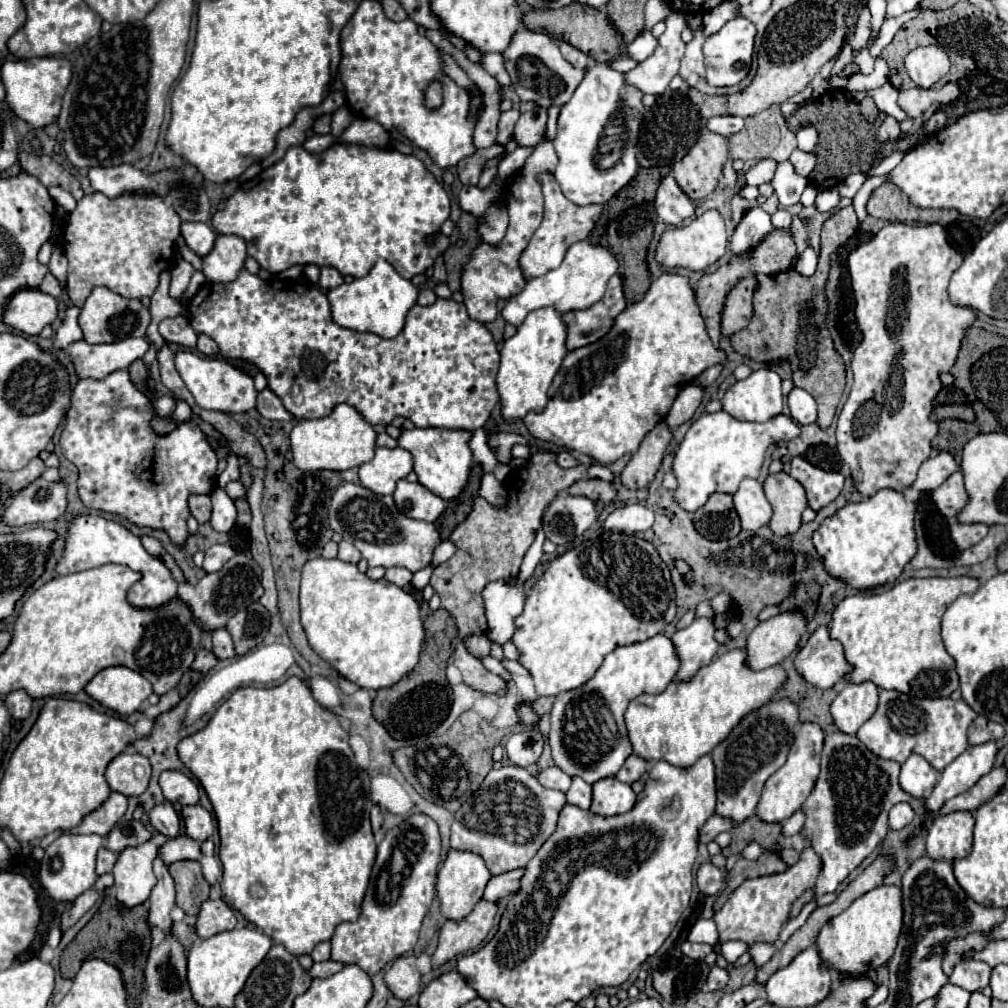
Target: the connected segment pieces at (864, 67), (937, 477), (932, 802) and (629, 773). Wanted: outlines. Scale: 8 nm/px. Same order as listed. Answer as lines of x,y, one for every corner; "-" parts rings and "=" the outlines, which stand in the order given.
860,51
860,55
854,57
854,63
858,65
860,73
864,73
864,75
870,75
874,71
874,59
870,57
868,51
=
948,451
938,453
936,457
922,463
922,467
918,469
916,481
912,483
912,489
916,489
916,491
934,491
958,469
960,469
958,463
954,461
954,457
=
990,741
990,743
968,747
962,755
958,755
940,773
936,787
926,797
928,809
938,811
944,805
944,801
960,793
966,793
982,775
986,775
992,769
996,761
996,753
998,753
998,743
=
630,755
630,757
626,759
626,763
624,763
624,767
618,771
616,779
622,781
622,783
632,785
634,781
638,781
638,779
648,771
648,767
650,767
650,763
648,763
646,759
642,759
642,757
638,757
638,755

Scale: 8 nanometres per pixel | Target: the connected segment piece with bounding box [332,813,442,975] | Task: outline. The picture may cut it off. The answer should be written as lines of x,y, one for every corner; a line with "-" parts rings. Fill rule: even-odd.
416,813
390,829
378,845
370,885
356,923
340,923
332,937
332,959
344,965
358,965
368,975
376,975
386,963
408,953
422,927
422,919
436,895
436,871
440,863
440,833
434,819

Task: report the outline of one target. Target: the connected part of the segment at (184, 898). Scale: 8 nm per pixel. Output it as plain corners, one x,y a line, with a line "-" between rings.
178,861
168,867
176,883
176,905
186,915
198,915
200,905
208,899
210,885
202,875
198,861

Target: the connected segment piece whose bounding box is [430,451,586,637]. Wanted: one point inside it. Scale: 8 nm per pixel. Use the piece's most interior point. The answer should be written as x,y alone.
495,541

